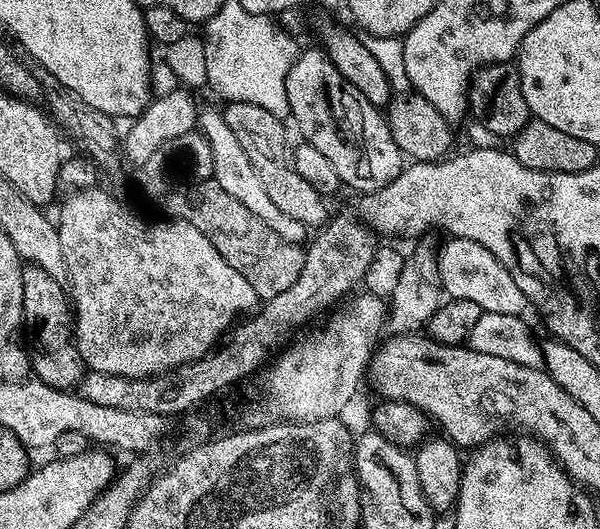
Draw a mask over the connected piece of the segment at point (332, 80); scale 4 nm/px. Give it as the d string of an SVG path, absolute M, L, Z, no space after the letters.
M322 48L300 52L287 76L287 94L291 117L307 136L306 144L317 147L333 163L333 171L346 188L360 189L363 195L372 193L385 187L404 168L405 158L387 126L386 116L337 71Z

